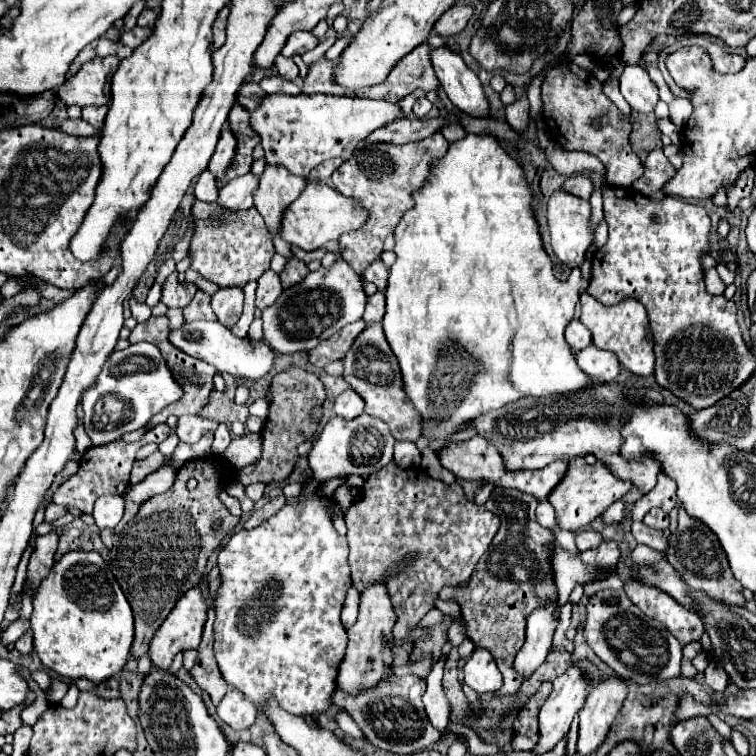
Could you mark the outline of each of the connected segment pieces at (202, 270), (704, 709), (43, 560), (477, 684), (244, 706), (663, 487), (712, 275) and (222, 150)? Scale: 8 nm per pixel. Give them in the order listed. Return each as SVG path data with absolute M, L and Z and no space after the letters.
M196 201L192 211L196 231L190 245L190 267L202 277L216 283L218 287L244 287L248 281L256 281L264 271L270 269L270 259L276 251L270 239L270 231L254 207L234 215L218 205L214 207L214 203Z
M680 695L676 715L678 715L678 719L674 719L674 723L684 721L684 719L692 719L692 717L706 717L706 715L712 715L712 707L696 701L692 695Z
M60 529L50 531L48 535L42 535L36 539L34 551L30 555L30 565L28 565L28 593L32 595L34 587L48 575L50 567L54 565L54 553L58 549L58 539L60 539Z
M476 649L464 665L464 681L478 693L492 693L502 687L502 673L496 667L490 651Z
M230 689L226 693L226 697L216 707L216 713L226 725L230 725L236 731L248 729L258 715L256 707L238 689Z
M658 473L656 487L638 500L632 509L632 520L642 521L648 511L654 507L662 507L666 513L672 511L672 507L678 503L676 499L676 483L664 473Z
M708 269L708 271L706 271L706 289L708 289L710 293L714 293L714 295L722 295L722 293L724 293L726 285L724 285L722 279L718 277L716 269Z
M222 127L222 135L218 139L218 145L216 145L216 153L212 155L210 163L208 163L208 171L214 175L214 177L222 177L226 167L230 165L230 161L234 159L234 151L236 151L236 137L232 135L232 131L228 127Z

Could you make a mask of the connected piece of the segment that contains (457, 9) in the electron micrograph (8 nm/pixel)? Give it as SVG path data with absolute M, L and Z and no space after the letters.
M456 3L454 7L450 7L450 11L446 11L438 19L438 23L434 25L434 31L442 37L452 37L466 27L470 15L472 15L472 7L468 7L464 3Z

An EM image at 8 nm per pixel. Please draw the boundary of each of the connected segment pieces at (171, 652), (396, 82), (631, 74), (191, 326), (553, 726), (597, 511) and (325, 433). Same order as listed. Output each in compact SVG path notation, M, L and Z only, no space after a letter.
M192 587L186 593L190 593L190 595L186 595L186 599L182 599L182 601L178 601L174 605L174 609L170 611L170 615L158 627L158 631L154 633L154 637L150 641L148 655L150 655L152 667L156 667L156 669L168 669L176 653L184 653L188 649L196 649L198 643L200 643L202 627L204 627L204 621L206 621L206 603L204 603L202 593L200 593L198 587Z
M422 43L422 47L416 47L410 55L398 61L398 65L392 69L388 79L376 87L370 87L366 91L360 91L360 97L374 97L374 99L386 99L386 101L398 101L412 93L414 89L422 91L434 91L438 89L440 81L434 73L432 61L430 61L432 47L428 43Z
M626 65L620 77L620 93L638 113L652 113L658 103L658 87L642 65Z
M210 321L182 323L182 327L172 329L168 333L168 337L170 337L170 343L174 343L174 347L178 347L180 351L214 365L220 373L230 373L234 377L260 379L262 375L266 375L270 371L270 367L274 363L274 351L264 341L254 341L248 337L240 339L236 335L230 335L230 329L218 321L214 321L214 323L210 323Z
M572 665L564 675L554 679L554 691L540 709L540 741L534 747L536 755L550 751L570 729L574 715L586 701L590 675Z
M584 457L572 459L570 461L570 469L564 475L564 479L558 483L558 487L550 493L548 501L552 503L552 507L556 509L556 517L558 517L558 525L568 529L568 531L576 531L578 527L584 527L588 523L592 523L598 515L602 515L606 511L606 507L610 507L614 501L622 499L628 491L630 491L632 483L630 481L622 481L618 477L614 477L608 467L604 463L594 463L588 465L584 461Z
M366 413L350 421L332 417L324 425L312 451L308 453L308 463L320 481L328 481L336 475L370 475L392 461L392 447L394 437L390 435L390 429L386 427L386 423L382 423L382 419L374 419Z

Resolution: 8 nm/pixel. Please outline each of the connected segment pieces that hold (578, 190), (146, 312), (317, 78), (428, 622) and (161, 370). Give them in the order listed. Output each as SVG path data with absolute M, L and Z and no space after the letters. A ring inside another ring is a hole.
M572 175L566 179L564 183L564 191L580 197L580 199L590 199L590 193L592 193L594 185L592 185L592 179L586 177L586 175Z
M132 294L130 295L128 302L132 317L136 317L136 321L138 321L138 323L142 323L144 319L148 319L148 317L150 317L150 307L148 307L146 303L138 302Z
M322 59L322 61L312 63L310 73L304 79L304 91L306 93L328 93L328 95L354 95L332 81L332 71L336 65L338 65L338 59L334 61Z
M437 608L431 609L425 617L419 622L418 627L430 627L437 623L442 622L444 614Z
M134 343L134 345L130 345L130 347L122 349L122 351L114 351L114 353L106 359L106 363L104 363L104 367L102 367L102 371L100 371L96 383L84 391L84 395L82 395L84 429L86 429L86 433L88 433L88 437L92 439L94 445L106 445L106 443L110 443L110 441L120 439L120 437L122 437L124 433L128 433L128 431L136 431L136 429L144 427L144 425L150 421L152 415L160 413L166 405L178 401L180 397L182 397L182 389L180 389L180 385L174 381L174 377L170 375L168 367L166 367L166 361L162 359L158 347L154 347L152 343ZM106 393L116 395L116 397L120 397L120 399L126 399L128 405L130 405L132 415L130 415L130 419L128 419L126 423L120 423L120 425L118 425L116 429L112 429L112 431L98 431L98 429L94 429L94 425L92 425L94 405L96 405L96 401L98 401L100 397L104 397Z

